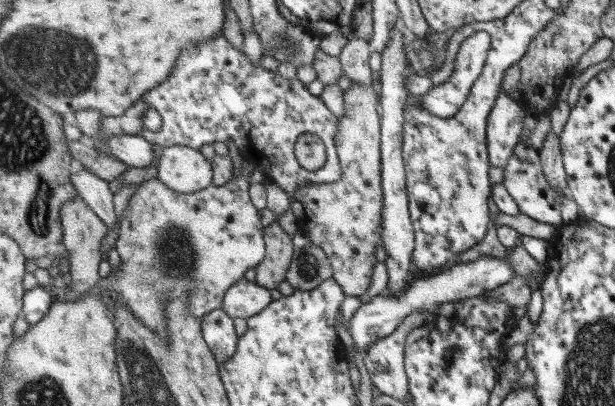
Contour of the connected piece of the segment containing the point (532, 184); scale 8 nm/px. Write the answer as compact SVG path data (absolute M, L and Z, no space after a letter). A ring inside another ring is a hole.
M521 141L519 145L515 145L515 151L509 159L509 163L504 167L503 184L511 193L511 196L517 201L519 208L527 216L531 216L534 220L545 222L554 228L561 226L561 200L568 198L566 192L557 191L549 186L545 169L543 169L543 160L540 152L535 150L533 144L528 141Z

